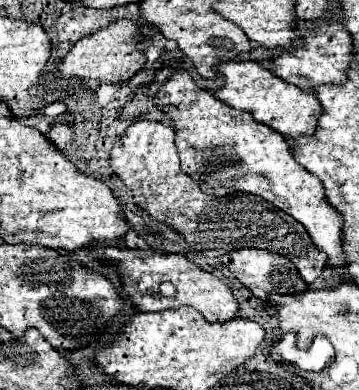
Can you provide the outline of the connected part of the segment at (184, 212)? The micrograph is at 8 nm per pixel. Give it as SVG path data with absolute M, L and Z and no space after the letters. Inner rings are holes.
M135 121L115 143L109 153L113 173L133 191L133 201L147 211L153 221L165 223L181 233L187 245L205 257L221 257L243 247L271 249L291 257L301 279L311 285L327 267L327 255L317 249L307 229L275 205L251 193L211 197L199 189L199 183L179 167L175 149L175 131L159 121Z

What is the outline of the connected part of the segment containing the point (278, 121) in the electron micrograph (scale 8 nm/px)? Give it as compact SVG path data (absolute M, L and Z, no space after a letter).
M223 61L219 65L219 73L223 75L223 85L215 93L215 97L225 105L251 113L255 121L271 125L285 139L295 139L303 135L311 137L315 133L321 105L311 91L303 91L291 83L285 83L257 61Z

